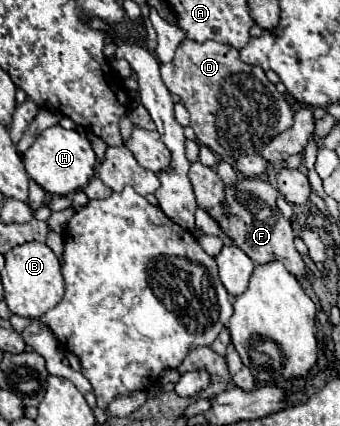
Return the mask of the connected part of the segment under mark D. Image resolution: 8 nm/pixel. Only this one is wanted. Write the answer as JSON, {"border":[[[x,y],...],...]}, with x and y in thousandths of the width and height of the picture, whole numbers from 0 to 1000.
{"border":[[[544,89],[521,122],[509,146],[474,150],[474,183],[503,221],[521,221],[532,230],[532,244],[562,268],[562,300],[574,305],[574,319],[591,338],[621,347],[644,371],[679,366],[703,371],[709,362],[762,362],[821,310],[844,305],[862,291],[862,263],[826,216],[815,216],[809,197],[797,197],[762,155],[732,155],[709,146],[703,117],[685,108],[662,108],[650,99],[568,99]]]}

